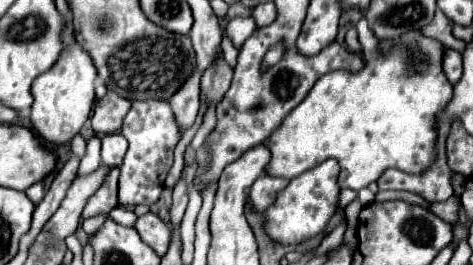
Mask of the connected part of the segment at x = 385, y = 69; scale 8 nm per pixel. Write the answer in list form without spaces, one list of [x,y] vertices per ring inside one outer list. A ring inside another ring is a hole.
[[[365,18],[357,22],[357,36],[363,48],[365,66],[359,72],[335,70],[327,76],[321,76],[321,80],[311,88],[307,98],[297,108],[293,108],[283,120],[283,124],[277,128],[277,132],[271,134],[271,162],[265,168],[267,174],[291,180],[307,172],[309,168],[315,168],[323,160],[335,158],[341,166],[339,186],[361,190],[367,188],[371,182],[377,182],[387,168],[419,174],[435,162],[437,114],[449,104],[453,96],[453,84],[443,72],[445,46],[439,40],[425,36],[421,30],[411,30],[401,34],[399,38],[393,38],[393,46],[389,48],[389,52],[383,52],[379,48],[381,40],[371,32]]]

